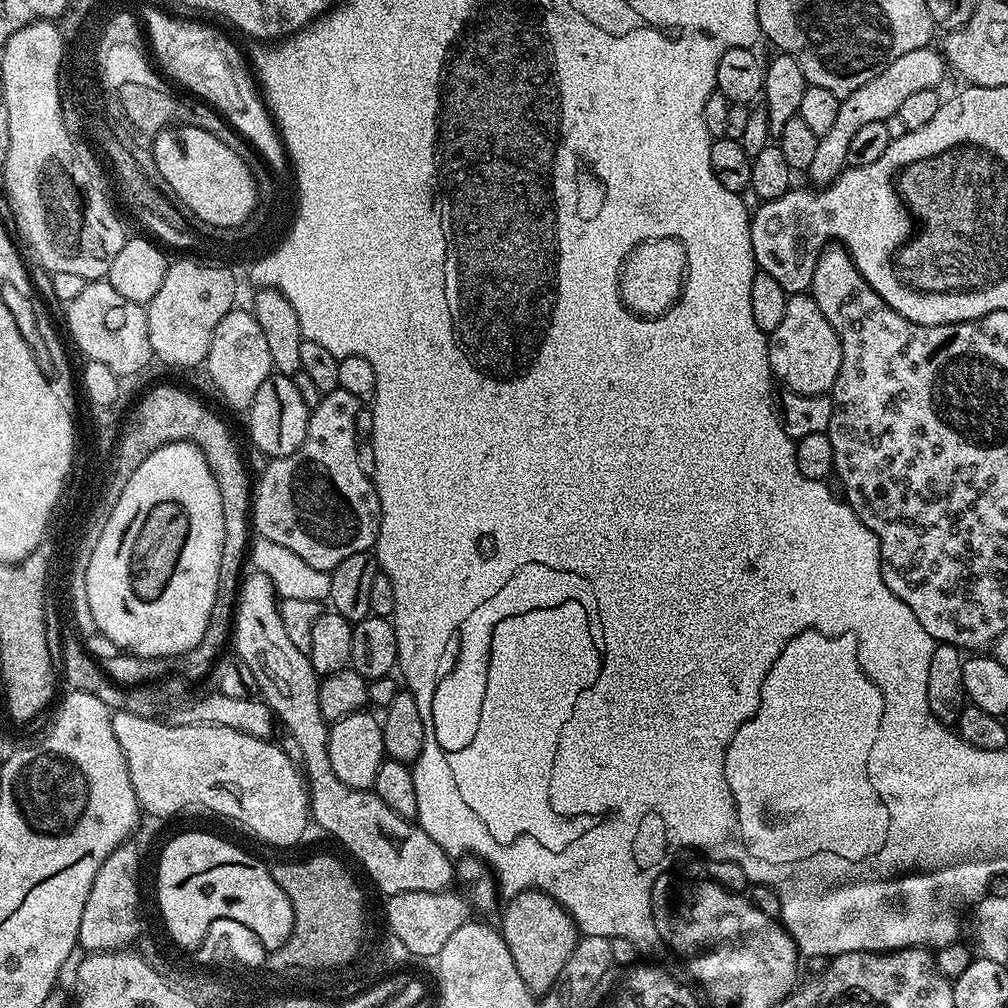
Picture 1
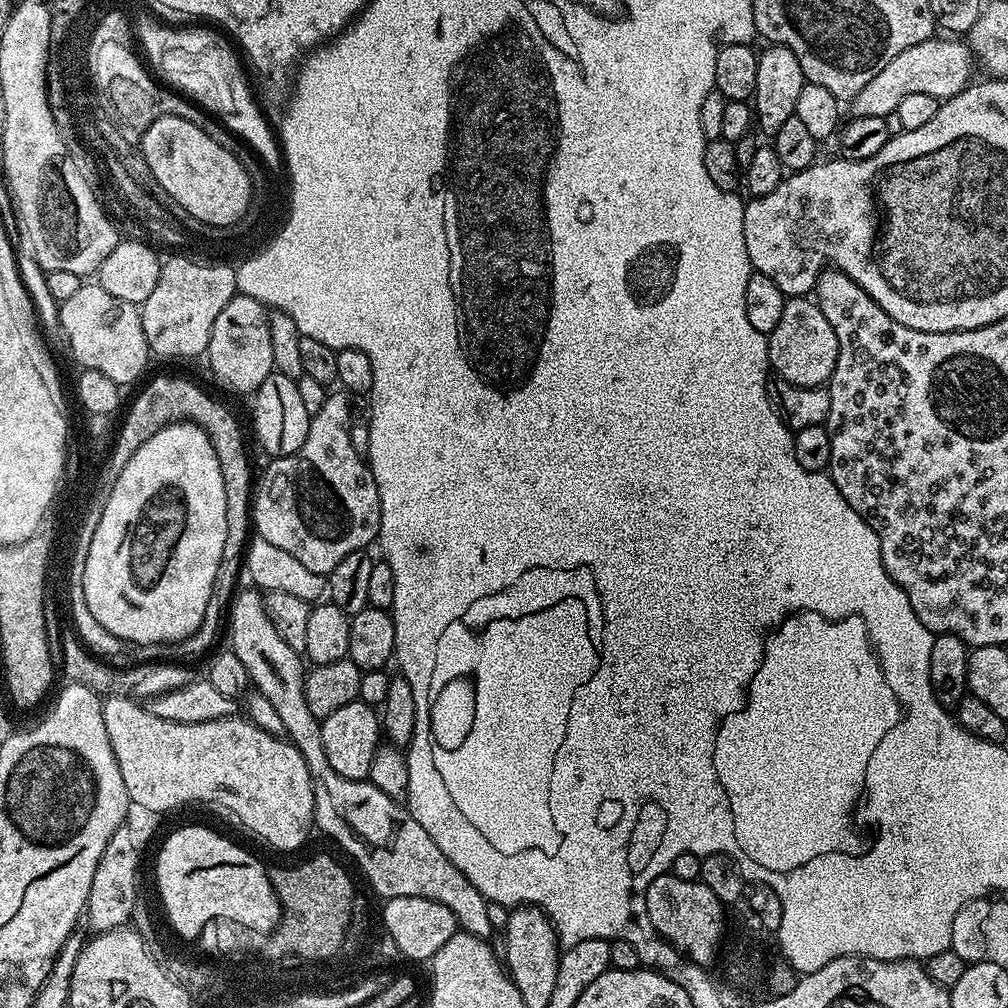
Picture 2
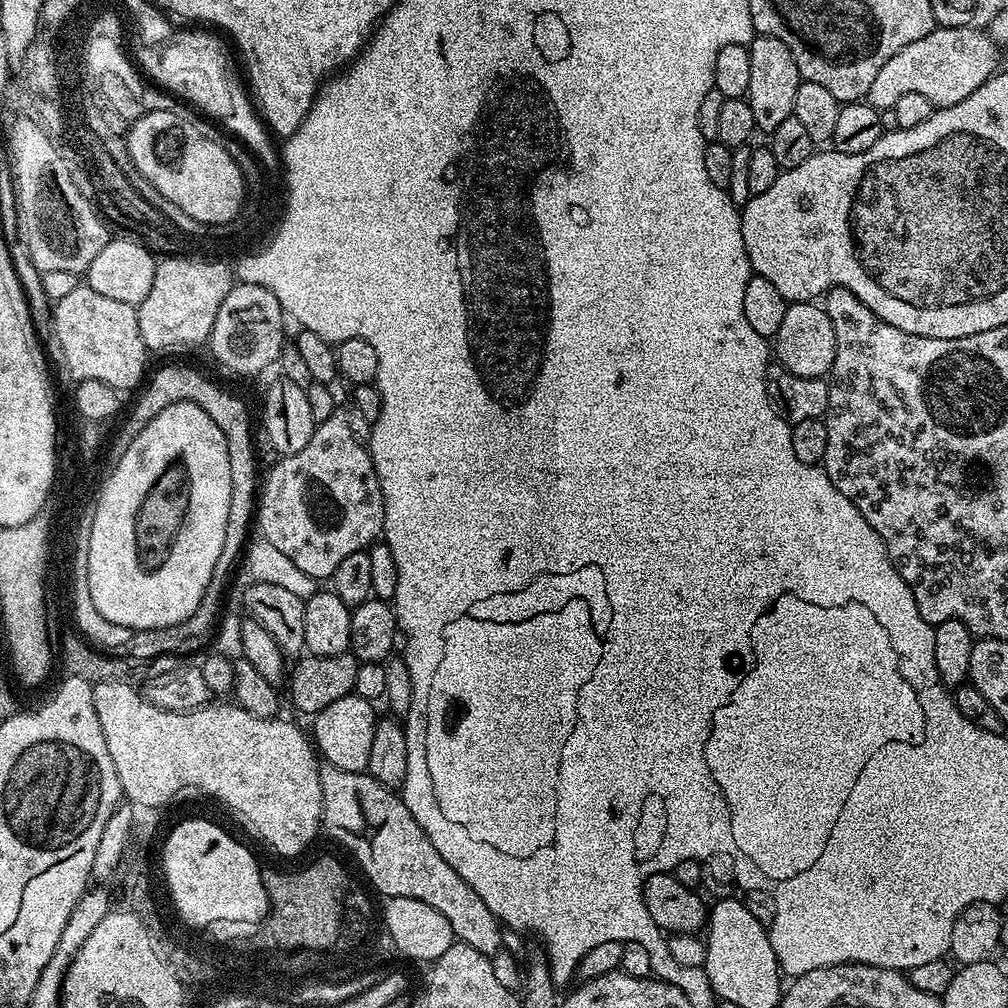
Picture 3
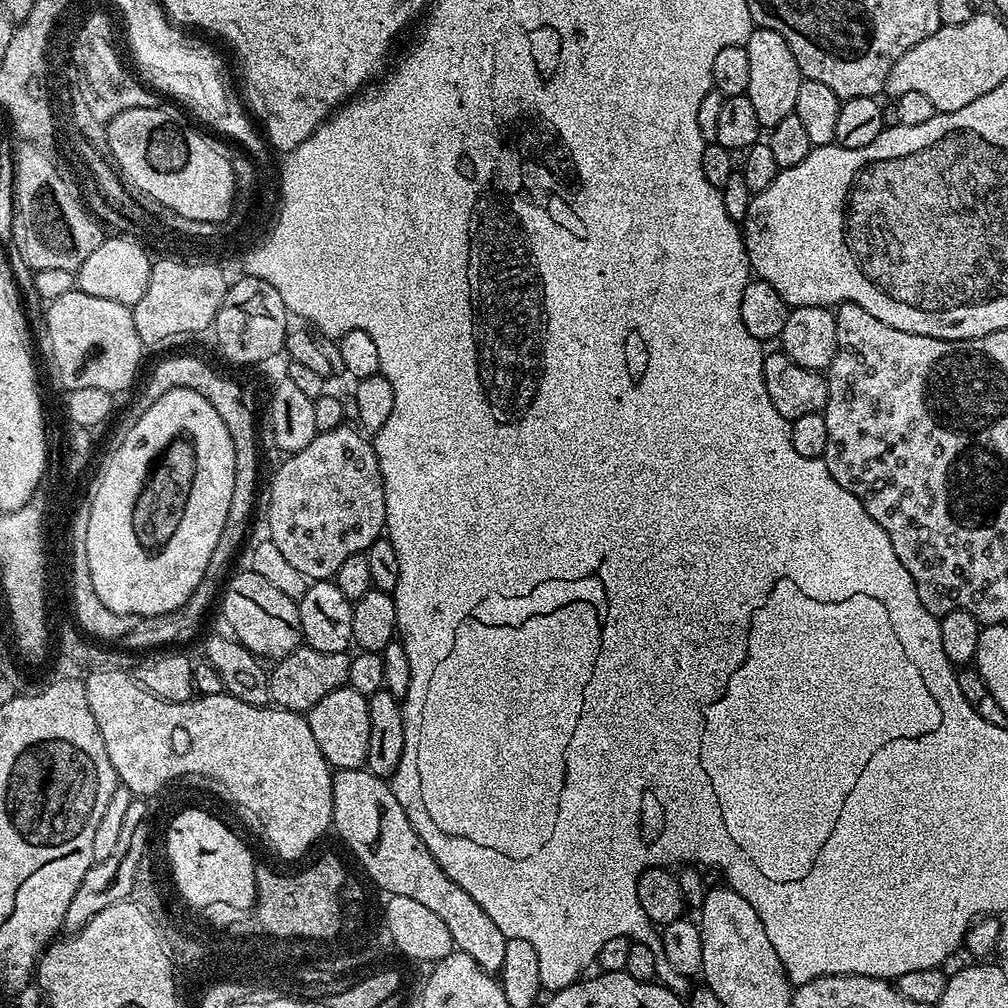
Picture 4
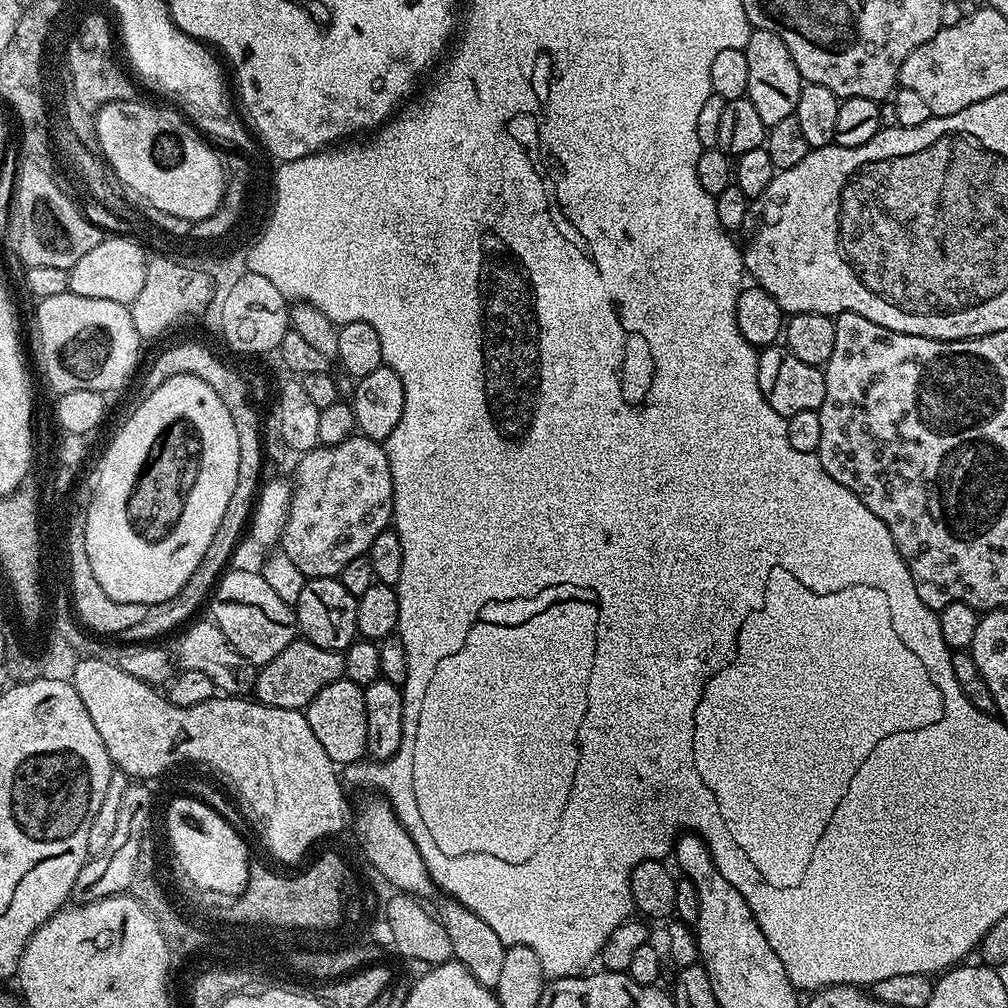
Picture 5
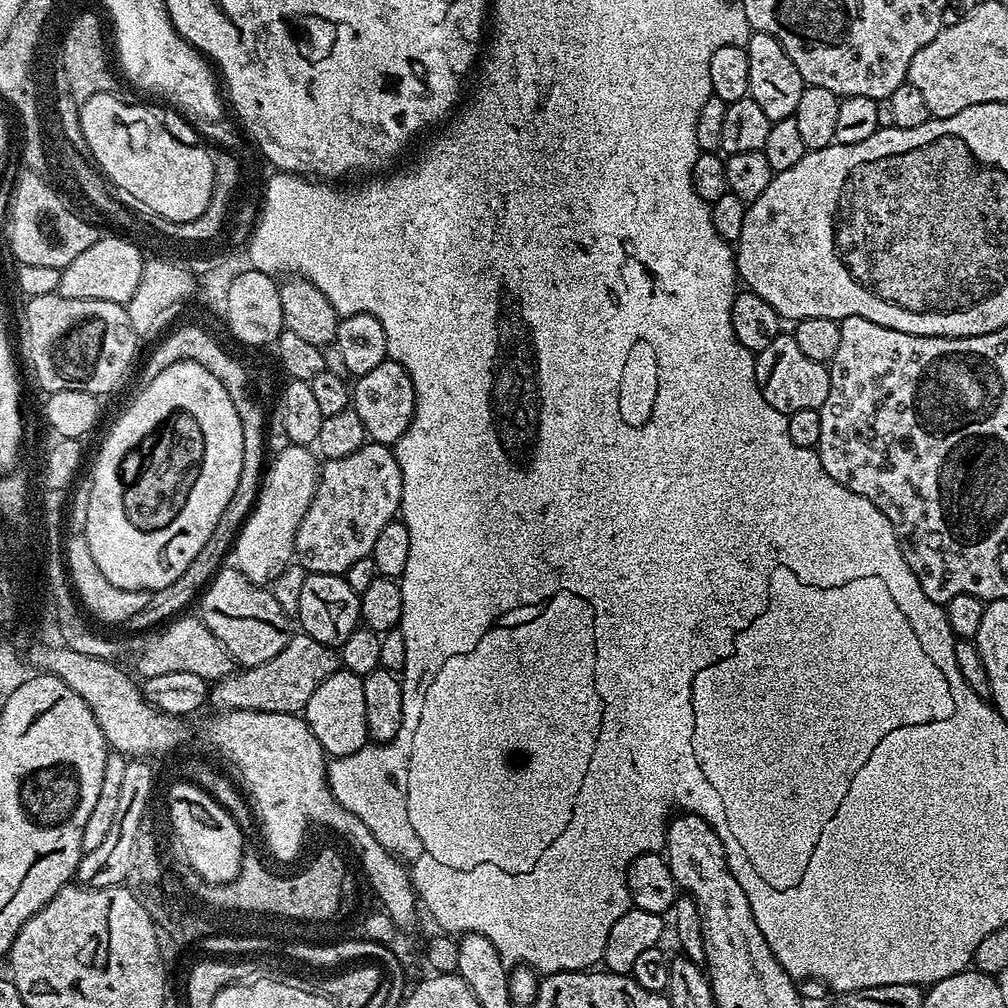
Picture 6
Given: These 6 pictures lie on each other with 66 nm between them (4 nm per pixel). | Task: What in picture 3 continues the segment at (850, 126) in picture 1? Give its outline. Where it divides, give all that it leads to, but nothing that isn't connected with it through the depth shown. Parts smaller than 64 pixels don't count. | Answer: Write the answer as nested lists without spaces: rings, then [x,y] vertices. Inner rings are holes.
[[[976,26],[967,28],[933,28],[926,38],[910,42],[878,70],[866,97],[873,108],[893,107],[902,94],[923,94],[936,108],[949,108],[974,94],[990,77],[996,75],[998,45],[987,31],[979,32]]]

